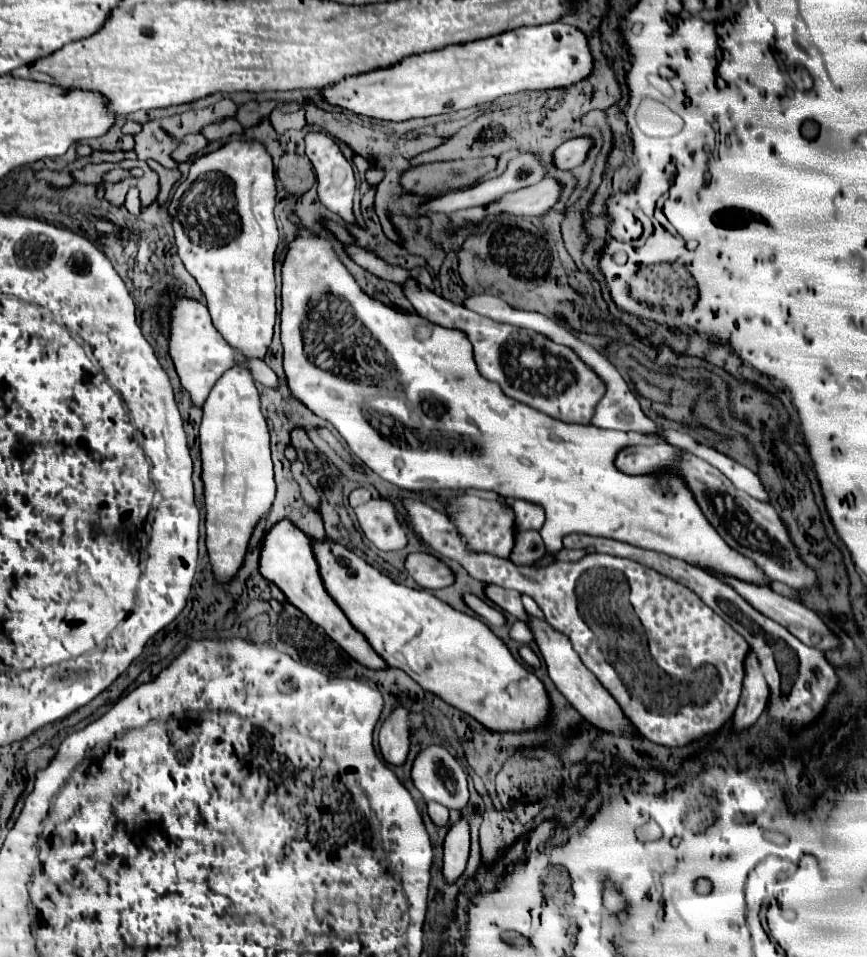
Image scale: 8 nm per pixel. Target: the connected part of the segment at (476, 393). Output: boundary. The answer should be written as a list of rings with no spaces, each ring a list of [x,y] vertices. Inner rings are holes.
[[[289,213],[289,221],[297,229],[281,267],[281,343],[289,389],[299,401],[313,409],[313,413],[329,421],[347,441],[351,453],[379,477],[409,491],[477,487],[497,491],[503,497],[539,503],[547,513],[541,537],[549,555],[533,563],[535,567],[545,567],[545,563],[555,561],[553,555],[561,551],[561,539],[565,535],[581,533],[665,553],[703,571],[733,575],[759,587],[773,583],[749,557],[733,551],[721,535],[717,535],[679,473],[667,469],[655,475],[625,475],[617,471],[613,459],[621,447],[635,443],[657,445],[661,443],[657,433],[653,433],[653,437],[623,431],[611,433],[609,429],[593,425],[553,419],[525,403],[517,403],[517,399],[507,397],[497,383],[477,371],[473,345],[461,331],[437,327],[437,323],[429,323],[417,313],[399,311],[369,297],[341,263],[333,239],[305,229],[297,213]],[[375,415],[389,417],[391,423],[375,421]]]

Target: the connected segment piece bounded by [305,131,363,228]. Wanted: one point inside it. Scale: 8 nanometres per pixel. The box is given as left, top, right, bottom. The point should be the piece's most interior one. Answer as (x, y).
(336, 179)

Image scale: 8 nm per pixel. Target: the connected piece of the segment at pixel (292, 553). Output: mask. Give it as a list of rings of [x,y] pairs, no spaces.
[[[279,521],[275,525],[275,529],[271,533],[267,533],[263,549],[261,549],[259,571],[265,579],[273,581],[287,595],[289,603],[293,603],[297,609],[301,609],[315,625],[323,627],[325,633],[343,651],[347,651],[355,661],[359,661],[361,665],[365,665],[373,671],[387,669],[387,663],[369,647],[369,641],[365,639],[365,635],[361,635],[349,623],[349,619],[345,619],[341,607],[337,607],[337,603],[333,603],[333,597],[329,597],[329,593],[325,591],[325,585],[321,585],[321,573],[319,573],[319,567],[317,567],[317,559],[313,555],[311,539],[303,531],[293,527],[293,523]]]

